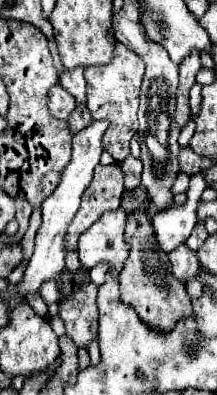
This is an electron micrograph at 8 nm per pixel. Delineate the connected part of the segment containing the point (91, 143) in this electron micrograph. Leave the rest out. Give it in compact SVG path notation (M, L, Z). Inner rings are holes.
M92 121L88 127L84 127L80 133L76 133L72 137L72 161L66 165L66 169L60 175L60 183L54 189L54 193L42 203L42 225L36 233L36 249L34 255L28 263L28 269L22 277L22 283L18 287L20 295L26 297L26 293L36 293L38 287L46 281L46 279L54 279L62 269L64 269L64 247L62 247L62 239L66 235L66 227L70 223L70 219L74 219L78 205L80 205L80 197L84 193L84 189L90 185L92 181L92 171L100 161L100 153L102 153L102 135L106 133L110 123L106 121Z

